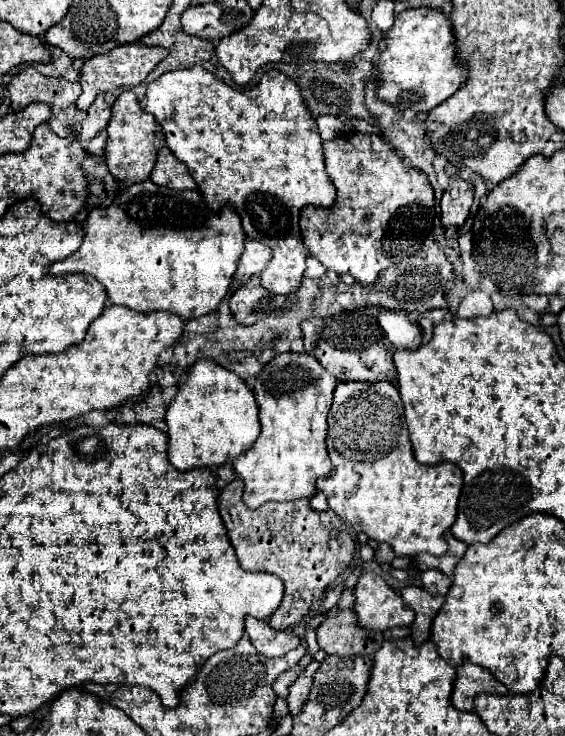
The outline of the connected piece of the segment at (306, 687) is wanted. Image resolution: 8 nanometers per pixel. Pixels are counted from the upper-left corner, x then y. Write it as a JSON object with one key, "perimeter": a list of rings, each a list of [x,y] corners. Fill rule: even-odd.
{"perimeter":[[[312,660],[306,670],[298,676],[298,680],[290,686],[290,696],[286,698],[288,702],[288,708],[290,708],[290,714],[296,716],[296,712],[302,710],[302,706],[306,704],[308,700],[308,692],[310,692],[310,686],[312,686],[312,676],[314,676],[314,670],[318,668],[320,664],[316,660]]]}

